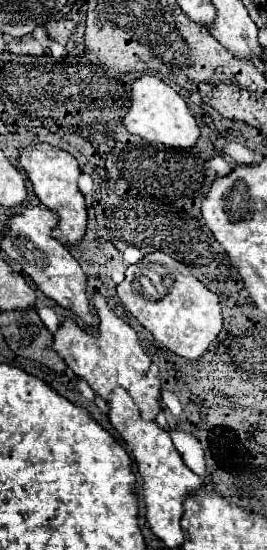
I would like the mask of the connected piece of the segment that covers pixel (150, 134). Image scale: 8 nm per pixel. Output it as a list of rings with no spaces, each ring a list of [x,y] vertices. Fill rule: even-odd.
[[[148,74],[132,84],[132,108],[124,118],[128,132],[138,134],[148,142],[164,144],[168,148],[192,148],[200,138],[200,128],[196,124],[196,118],[190,114],[184,98],[162,80]]]

